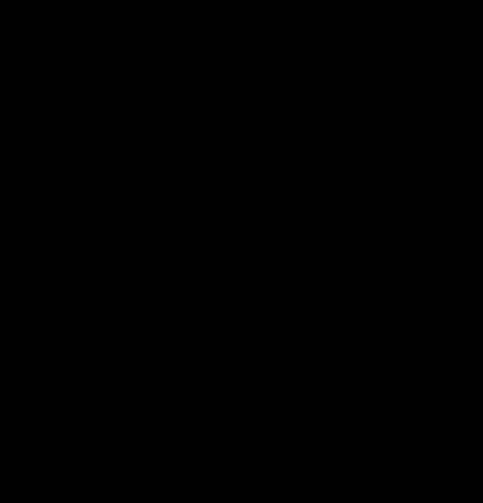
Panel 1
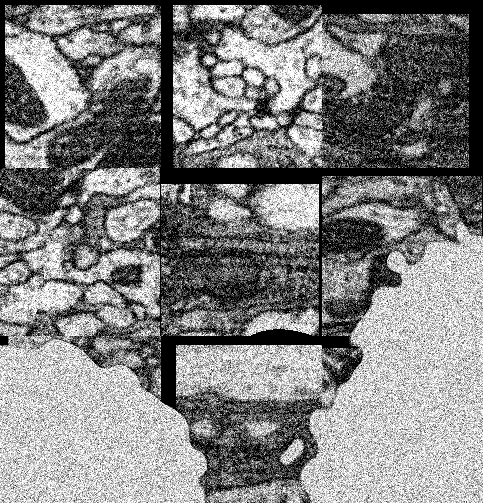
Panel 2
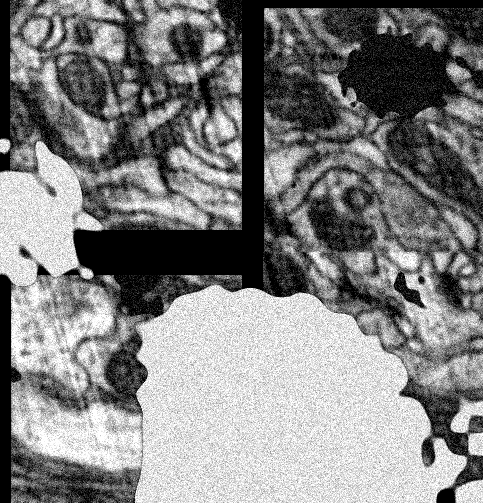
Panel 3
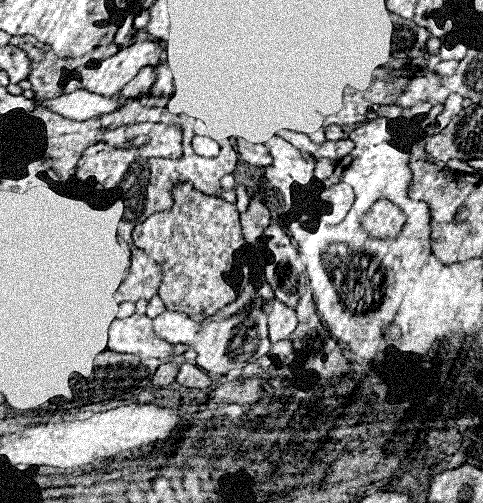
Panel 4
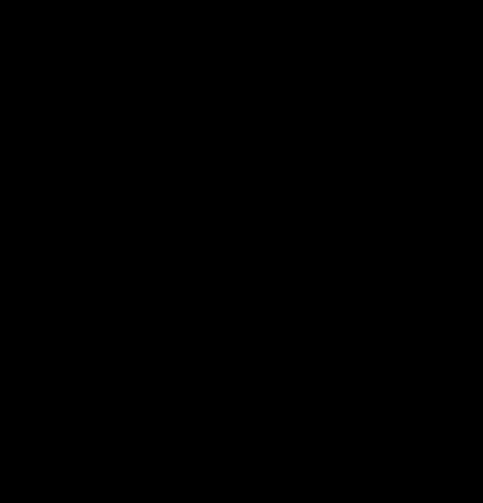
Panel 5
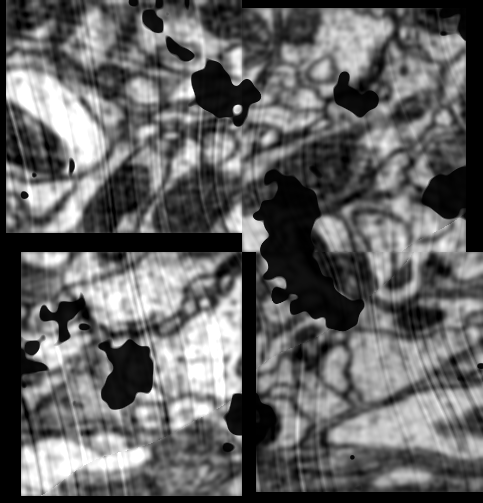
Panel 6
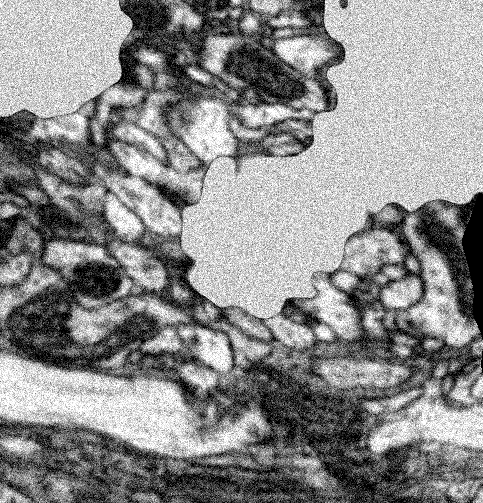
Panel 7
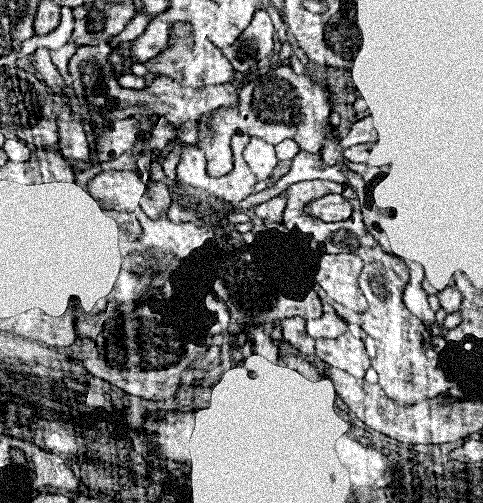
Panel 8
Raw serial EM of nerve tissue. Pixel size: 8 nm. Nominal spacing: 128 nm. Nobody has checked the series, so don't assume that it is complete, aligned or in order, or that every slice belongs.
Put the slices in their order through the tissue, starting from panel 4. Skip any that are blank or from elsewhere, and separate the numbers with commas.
4, 8, 3, 7, 2, 6

